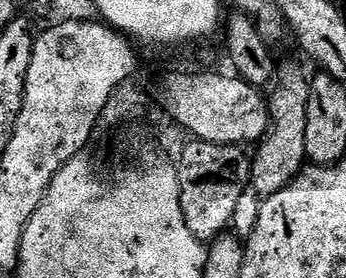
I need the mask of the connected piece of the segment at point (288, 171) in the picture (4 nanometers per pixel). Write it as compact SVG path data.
M294 62L288 63L283 70L281 67L277 71L268 94L270 128L265 137L257 143L258 151L250 158L250 182L244 188L244 196L240 196L234 213L233 233L243 240L252 236L256 228L256 220L260 220L262 203L276 196L276 192L283 190L307 165L304 132L310 84L311 79L308 74L306 78L305 72Z

